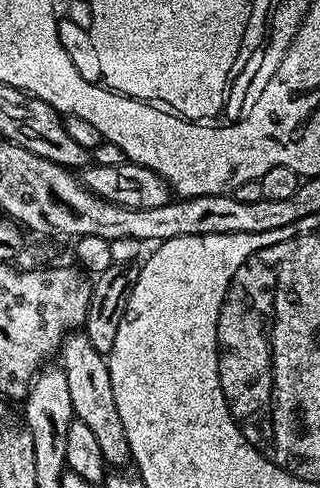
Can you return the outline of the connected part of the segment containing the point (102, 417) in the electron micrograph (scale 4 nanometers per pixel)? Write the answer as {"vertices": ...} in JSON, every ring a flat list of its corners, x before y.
{"vertices":[[74,330,61,344,59,364,65,369,74,417,94,432,103,450,106,465,128,465,133,455,127,434,123,431,123,421,119,418,119,406,115,406,115,390,111,386,108,359,99,350,95,350,95,346,91,346,91,338,87,338,84,330]]}

